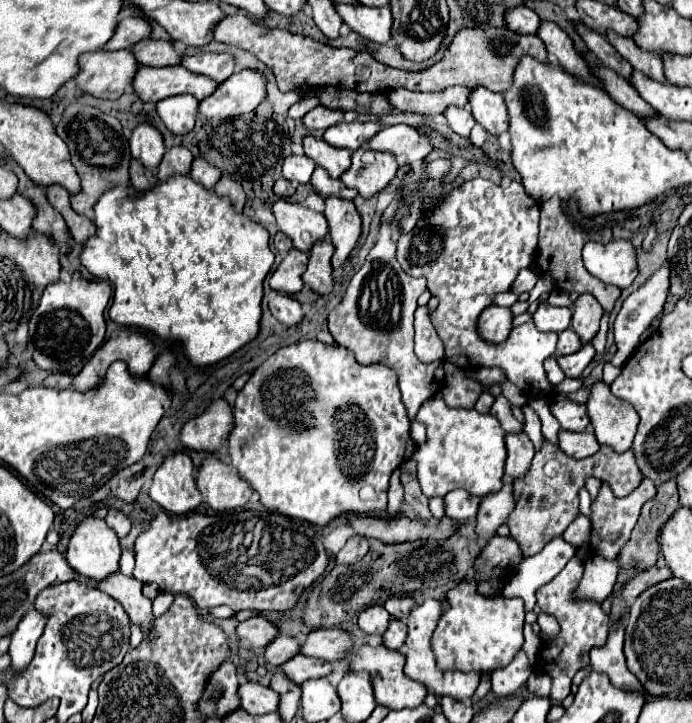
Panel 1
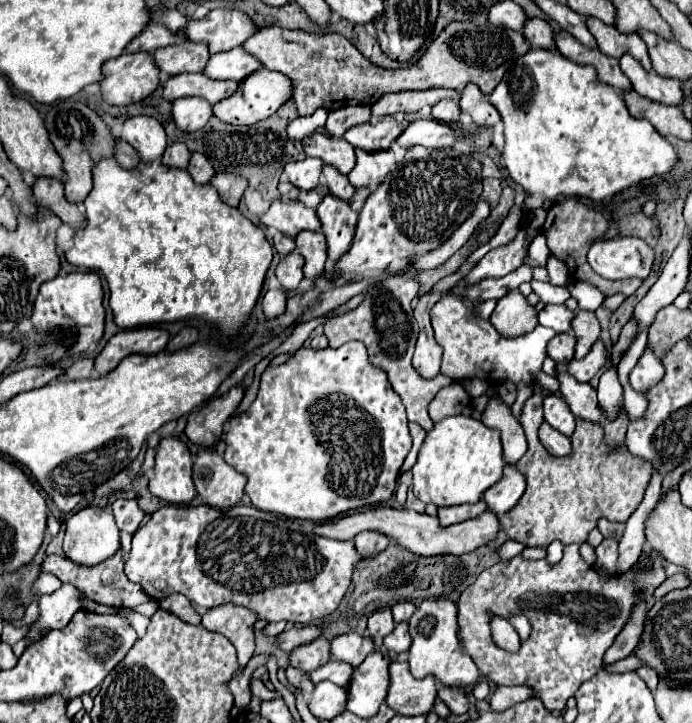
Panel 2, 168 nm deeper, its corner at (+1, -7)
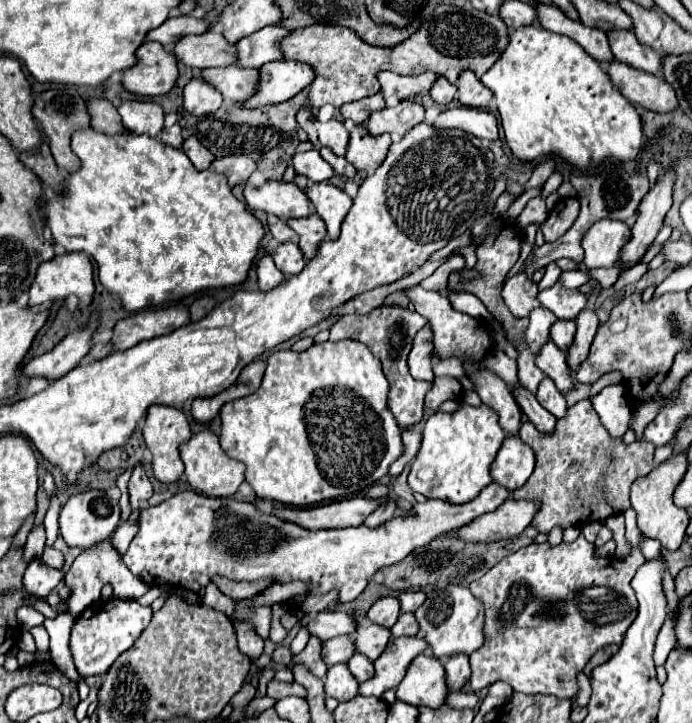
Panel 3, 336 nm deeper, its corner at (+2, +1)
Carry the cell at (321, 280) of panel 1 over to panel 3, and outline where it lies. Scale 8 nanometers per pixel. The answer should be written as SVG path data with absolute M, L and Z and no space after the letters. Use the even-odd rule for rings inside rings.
M311 214L307 218L299 218L299 220L289 220L287 222L297 234L299 234L299 248L303 252L303 256L307 260L315 258L315 254L319 252L319 244L325 240L327 230L325 230L325 222L317 216Z

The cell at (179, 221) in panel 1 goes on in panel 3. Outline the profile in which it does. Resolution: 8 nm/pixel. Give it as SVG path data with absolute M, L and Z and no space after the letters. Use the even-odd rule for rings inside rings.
M87 128L83 132L73 134L71 150L79 156L83 166L81 166L79 172L67 176L67 186L65 186L63 196L55 196L51 202L45 202L45 220L47 220L47 226L53 232L55 244L63 246L67 252L85 252L85 254L95 258L95 262L99 264L101 284L107 288L109 294L113 294L121 300L123 310L141 312L141 310L147 310L147 308L157 308L157 306L161 306L169 300L187 298L187 296L197 294L201 290L237 286L237 284L243 284L247 280L251 264L253 264L255 256L259 254L261 240L265 236L265 228L263 228L263 222L257 220L245 208L245 204L239 202L231 194L231 188L227 186L227 178L223 178L223 174L215 174L213 170L199 172L199 170L195 170L191 160L181 150L175 150L171 146L163 146L163 142L159 142L159 138L147 138L147 136L123 134L123 136L115 136L115 138L105 138L105 134L99 134L97 130Z

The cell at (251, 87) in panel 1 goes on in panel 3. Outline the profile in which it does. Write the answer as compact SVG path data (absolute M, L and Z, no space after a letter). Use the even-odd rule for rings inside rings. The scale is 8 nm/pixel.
M275 60L267 62L259 68L261 78L257 84L257 90L251 98L241 102L243 108L261 108L267 104L281 104L293 98L297 92L309 86L311 78L315 76L311 66L303 62L291 62L291 60Z

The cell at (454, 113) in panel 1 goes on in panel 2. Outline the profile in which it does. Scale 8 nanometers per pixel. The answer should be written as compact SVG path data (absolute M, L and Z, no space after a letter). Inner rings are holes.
M440 100L434 108L432 108L432 116L440 122L458 122L460 116L460 108L458 108L458 100Z

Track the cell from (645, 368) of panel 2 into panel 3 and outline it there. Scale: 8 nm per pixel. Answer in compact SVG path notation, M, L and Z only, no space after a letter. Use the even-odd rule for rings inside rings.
M615 370L615 372L609 372L607 374L604 374L592 384L590 396L599 393L605 386L609 384L619 382L619 380L623 380L623 374L621 374L621 372L617 372L617 370Z

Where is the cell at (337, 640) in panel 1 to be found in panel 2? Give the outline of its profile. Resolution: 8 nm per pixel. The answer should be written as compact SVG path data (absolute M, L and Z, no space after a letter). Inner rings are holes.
M356 632L342 634L332 640L332 656L336 660L344 660L354 668L364 662L364 658L374 650L374 640L368 636L360 636Z

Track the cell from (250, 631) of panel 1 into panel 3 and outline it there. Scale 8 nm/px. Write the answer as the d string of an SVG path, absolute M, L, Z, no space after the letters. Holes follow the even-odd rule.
M325 610L319 612L307 626L311 636L319 638L321 642L333 638L333 636L341 636L341 634L353 634L355 632L355 622L349 614L339 612L339 610Z

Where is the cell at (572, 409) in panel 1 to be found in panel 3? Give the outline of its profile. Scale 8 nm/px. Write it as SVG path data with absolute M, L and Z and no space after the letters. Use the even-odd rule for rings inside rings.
M545 378L545 380L539 384L537 400L539 400L539 404L541 404L545 410L549 410L555 418L563 418L563 416L567 414L565 396L555 388L555 384L551 382L551 378Z

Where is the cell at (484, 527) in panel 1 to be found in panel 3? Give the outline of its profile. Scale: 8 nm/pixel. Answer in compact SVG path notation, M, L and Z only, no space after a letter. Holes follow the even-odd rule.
M507 436L495 462L491 464L493 482L509 492L521 488L533 472L533 456L533 450L527 444L523 444L517 436Z

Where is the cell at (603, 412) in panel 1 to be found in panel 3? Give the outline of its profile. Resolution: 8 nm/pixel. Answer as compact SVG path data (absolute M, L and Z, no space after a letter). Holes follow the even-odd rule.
M549 342L547 346L543 346L543 350L539 352L539 356L537 356L535 362L545 372L545 376L549 376L555 382L555 386L563 394L567 394L569 390L575 388L571 368L567 366L567 356L553 342Z

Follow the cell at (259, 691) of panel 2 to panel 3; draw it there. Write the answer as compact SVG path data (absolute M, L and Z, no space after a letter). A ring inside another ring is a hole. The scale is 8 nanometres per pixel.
M271 680L269 684L267 684L267 696L271 696L271 698L285 698L285 696L305 696L305 690L303 690L303 686L299 686L297 682L291 682L291 684L287 684L287 682L277 682L277 680Z

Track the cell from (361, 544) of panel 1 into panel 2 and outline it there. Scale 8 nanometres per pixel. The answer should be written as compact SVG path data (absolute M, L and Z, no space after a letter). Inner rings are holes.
M364 530L360 532L356 538L354 538L354 544L356 544L356 550L362 554L362 556L376 556L380 554L388 544L388 536L386 534L380 534L380 532L374 532L374 530Z

